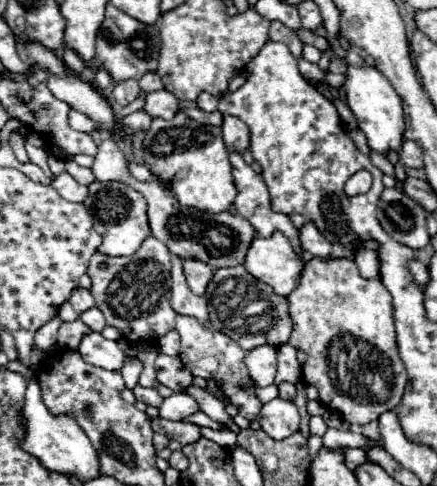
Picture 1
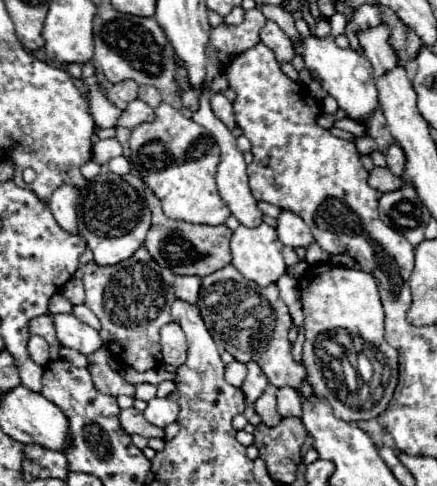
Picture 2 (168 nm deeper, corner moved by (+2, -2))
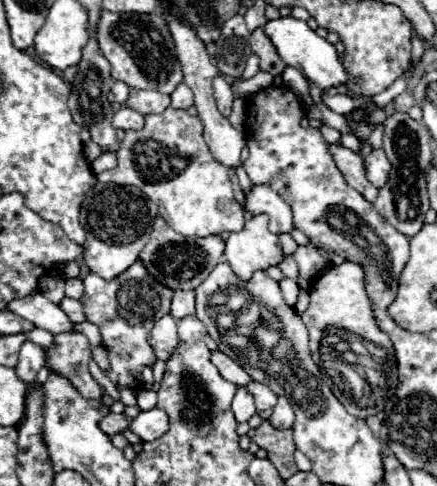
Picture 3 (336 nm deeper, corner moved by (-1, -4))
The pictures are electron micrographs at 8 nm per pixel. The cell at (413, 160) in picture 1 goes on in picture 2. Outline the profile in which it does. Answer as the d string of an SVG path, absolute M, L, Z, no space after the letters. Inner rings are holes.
M392 144L386 152L386 162L388 162L388 170L396 176L402 176L406 172L406 154L398 144Z

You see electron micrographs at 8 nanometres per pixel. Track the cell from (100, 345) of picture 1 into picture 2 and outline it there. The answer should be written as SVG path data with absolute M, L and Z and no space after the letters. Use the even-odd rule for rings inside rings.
M60 314L60 316L52 316L52 318L54 318L56 330L58 330L58 340L62 342L62 346L78 350L82 354L94 354L102 348L108 348L108 344L100 338L98 330L86 326L76 316Z

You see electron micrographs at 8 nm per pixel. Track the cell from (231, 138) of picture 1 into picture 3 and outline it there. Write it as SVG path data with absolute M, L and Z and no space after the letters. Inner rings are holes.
M223 76L213 78L213 96L217 102L217 108L223 116L231 114L231 104L235 100L235 92L231 90L231 84Z

